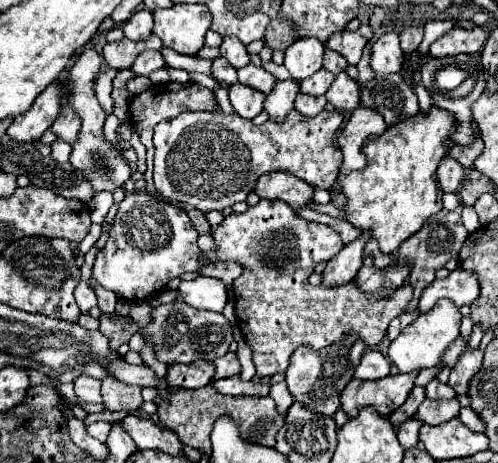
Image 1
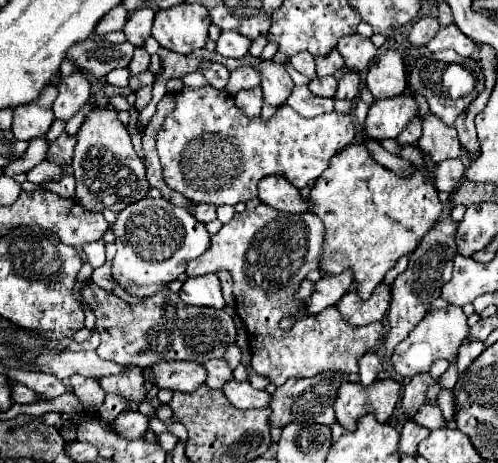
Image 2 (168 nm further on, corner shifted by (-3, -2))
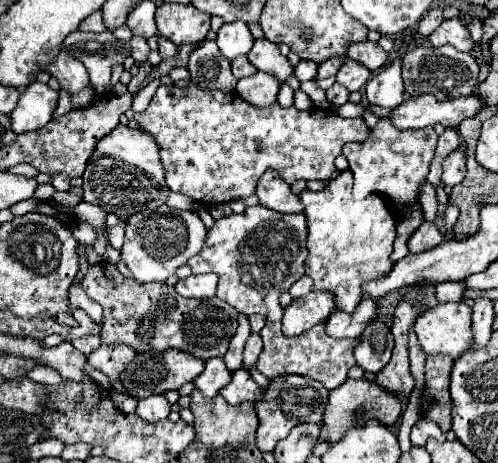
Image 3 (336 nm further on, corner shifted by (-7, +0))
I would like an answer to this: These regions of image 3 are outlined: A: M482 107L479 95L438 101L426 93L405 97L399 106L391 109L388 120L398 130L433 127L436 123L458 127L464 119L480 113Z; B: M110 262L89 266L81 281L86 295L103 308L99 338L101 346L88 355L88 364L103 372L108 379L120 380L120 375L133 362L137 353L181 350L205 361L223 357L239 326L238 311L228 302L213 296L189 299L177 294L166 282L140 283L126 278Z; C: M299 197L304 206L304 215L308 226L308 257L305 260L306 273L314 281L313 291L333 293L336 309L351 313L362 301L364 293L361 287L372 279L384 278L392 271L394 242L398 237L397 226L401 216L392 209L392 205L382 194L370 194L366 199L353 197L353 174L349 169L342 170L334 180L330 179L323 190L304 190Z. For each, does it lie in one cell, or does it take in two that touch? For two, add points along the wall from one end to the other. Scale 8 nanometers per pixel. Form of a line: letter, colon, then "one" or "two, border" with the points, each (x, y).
A: one
B: two, border (101, 344), (126, 343), (137, 352)
C: one

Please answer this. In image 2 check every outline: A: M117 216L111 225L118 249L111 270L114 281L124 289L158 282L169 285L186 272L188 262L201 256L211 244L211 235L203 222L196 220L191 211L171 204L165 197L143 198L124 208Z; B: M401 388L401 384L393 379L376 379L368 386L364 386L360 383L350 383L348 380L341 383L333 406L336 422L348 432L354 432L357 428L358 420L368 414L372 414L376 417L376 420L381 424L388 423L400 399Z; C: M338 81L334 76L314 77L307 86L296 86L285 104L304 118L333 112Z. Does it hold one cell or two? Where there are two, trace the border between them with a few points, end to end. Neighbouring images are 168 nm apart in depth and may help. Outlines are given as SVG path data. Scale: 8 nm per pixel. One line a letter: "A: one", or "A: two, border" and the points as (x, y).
A: one
B: one
C: two, border (308, 85), (307, 87), (317, 95), (334, 99)

